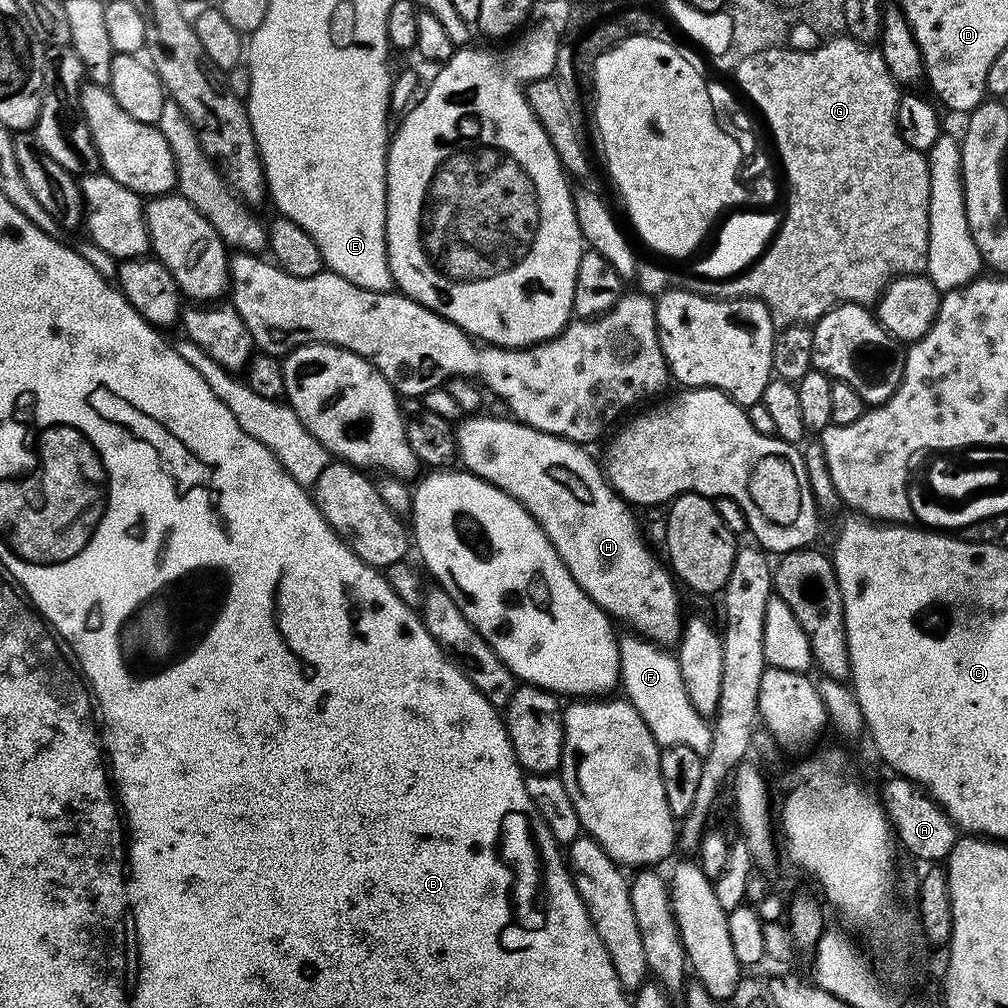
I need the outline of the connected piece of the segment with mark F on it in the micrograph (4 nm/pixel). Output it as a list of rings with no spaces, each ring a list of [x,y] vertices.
[[[639,634],[621,635],[620,646],[620,684],[626,699],[638,710],[642,722],[654,734],[661,749],[672,746],[690,746],[704,757],[710,750],[712,724],[690,702],[686,694],[686,682],[682,682],[682,670],[675,655],[661,645],[644,639]]]

